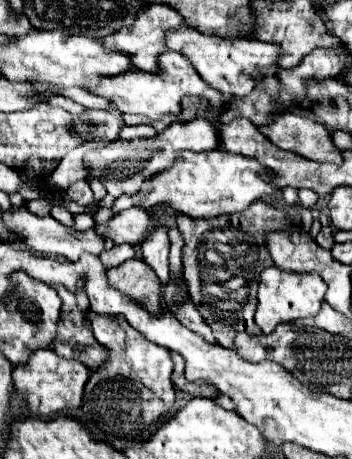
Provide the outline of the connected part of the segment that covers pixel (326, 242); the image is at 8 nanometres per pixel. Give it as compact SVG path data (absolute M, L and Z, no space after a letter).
M324 226L320 232L318 232L318 236L316 236L316 242L324 248L324 250L330 250L332 248L332 244L334 244L334 236L332 236L332 230L328 228L328 226Z

